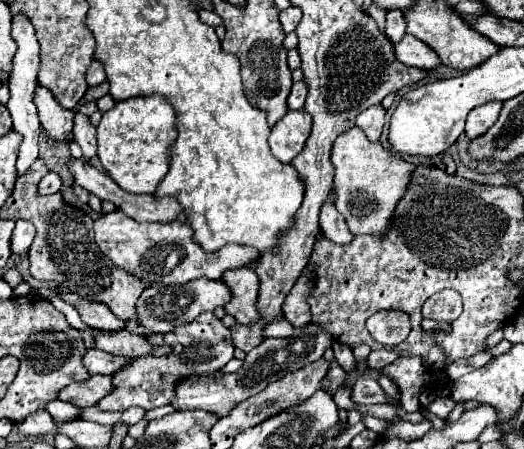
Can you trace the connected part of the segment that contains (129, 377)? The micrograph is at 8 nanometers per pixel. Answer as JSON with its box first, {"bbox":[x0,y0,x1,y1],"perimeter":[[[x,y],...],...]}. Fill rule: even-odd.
{"bbox":[96,312,234,412],"perimeter":[[[212,312],[200,314],[194,322],[186,326],[178,326],[178,330],[172,330],[168,334],[150,334],[146,336],[146,340],[156,346],[170,346],[172,352],[160,358],[146,356],[146,358],[130,360],[122,370],[118,370],[112,376],[114,390],[108,394],[108,398],[102,398],[102,402],[98,402],[96,408],[106,412],[116,412],[116,410],[126,410],[130,406],[152,410],[170,404],[174,400],[174,386],[178,386],[178,378],[212,374],[220,370],[234,354],[230,330]]]}

